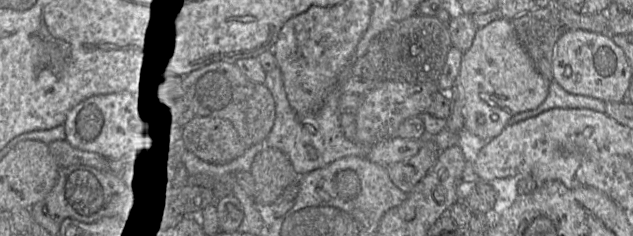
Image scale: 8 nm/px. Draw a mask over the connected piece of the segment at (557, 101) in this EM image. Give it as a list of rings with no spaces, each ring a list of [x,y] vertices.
[[[556,81],[549,84],[548,95],[544,102],[534,110],[525,111],[512,116],[508,124],[535,117],[553,108],[564,109],[591,109],[600,113],[606,111],[606,103],[597,98],[574,95],[565,91]]]

